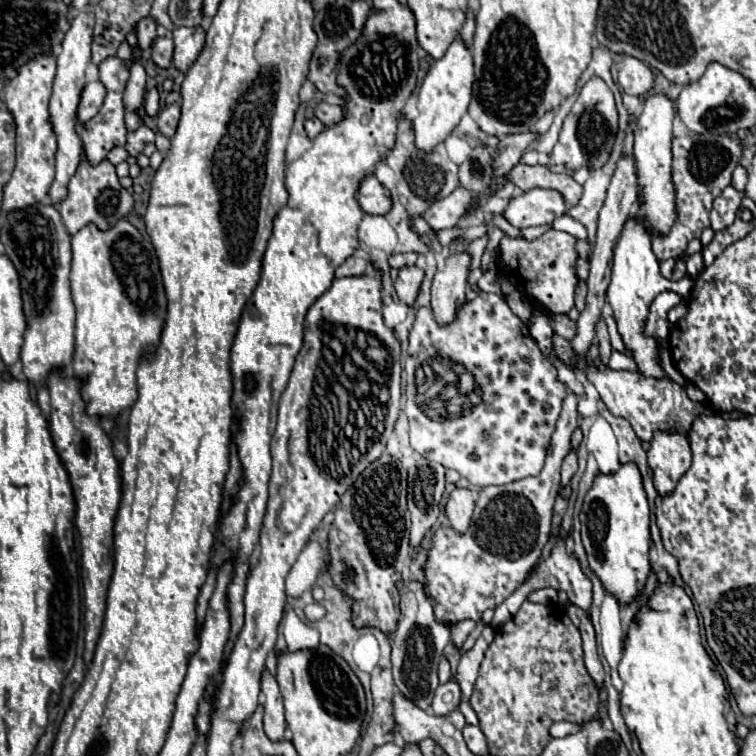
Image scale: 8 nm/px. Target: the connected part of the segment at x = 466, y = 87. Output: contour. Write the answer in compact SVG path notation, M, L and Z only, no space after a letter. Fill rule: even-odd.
M456 39L448 47L446 55L432 65L432 69L424 77L424 83L418 91L418 117L412 121L416 149L430 153L438 143L442 143L454 131L460 117L468 109L472 83L474 83L472 53L464 47L460 39Z

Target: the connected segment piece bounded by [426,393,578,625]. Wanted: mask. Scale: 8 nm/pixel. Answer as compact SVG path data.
M568 393L548 445L546 465L536 477L526 477L500 487L484 487L472 515L468 533L452 533L442 525L434 533L434 547L426 563L426 589L436 601L436 619L454 625L462 619L478 621L486 609L500 605L514 593L536 565L542 547L548 543L552 505L560 485L560 465L570 449L570 435L578 427L576 397Z

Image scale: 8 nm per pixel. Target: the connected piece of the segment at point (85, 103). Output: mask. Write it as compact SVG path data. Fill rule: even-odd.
M100 81L88 83L80 95L80 105L76 113L78 125L84 125L88 119L92 119L100 111L102 103L104 103L104 85L100 85Z

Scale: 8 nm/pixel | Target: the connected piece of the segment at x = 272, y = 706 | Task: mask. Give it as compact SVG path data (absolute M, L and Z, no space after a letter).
M266 671L262 675L262 701L264 701L264 731L272 741L282 741L286 731L284 705L282 695L278 691L278 683Z

